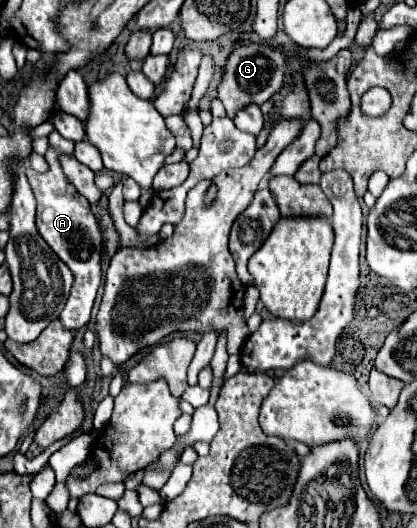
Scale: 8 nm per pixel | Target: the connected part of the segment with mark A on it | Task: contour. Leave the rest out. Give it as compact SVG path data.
M57 131L49 135L49 149L45 153L49 169L47 173L31 173L27 171L29 185L37 199L37 229L45 243L55 251L55 255L71 269L75 281L73 291L67 299L67 305L61 313L61 323L69 331L77 331L89 323L93 301L97 295L97 287L101 283L101 257L103 257L103 243L101 231L97 227L95 215L91 211L91 203L77 193L77 189L65 179L61 165L57 161L59 153L73 153L73 141L63 139Z

